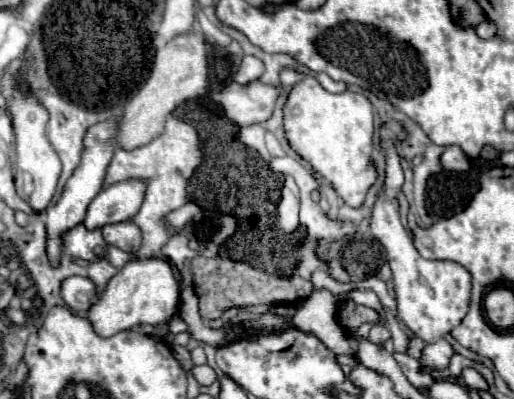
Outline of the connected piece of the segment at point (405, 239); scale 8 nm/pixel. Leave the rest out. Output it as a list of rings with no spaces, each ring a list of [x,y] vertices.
[[[388,124],[382,128],[382,138],[384,138],[384,150],[386,150],[386,186],[384,186],[384,196],[378,198],[372,214],[372,234],[382,242],[388,254],[388,264],[392,270],[392,282],[394,282],[394,294],[396,294],[396,306],[398,306],[398,318],[424,342],[424,350],[420,356],[420,366],[422,370],[430,372],[434,368],[448,368],[450,358],[454,356],[454,348],[450,346],[444,336],[456,328],[462,318],[468,312],[470,306],[470,274],[466,268],[454,262],[436,262],[436,260],[426,260],[418,254],[418,250],[412,244],[412,236],[404,230],[398,218],[398,192],[402,188],[404,176],[402,176],[402,166],[400,158],[396,156],[394,146],[398,140],[402,140],[406,134],[398,124]]]

